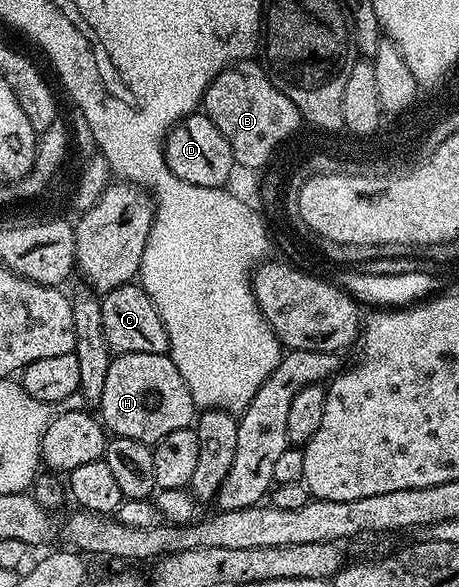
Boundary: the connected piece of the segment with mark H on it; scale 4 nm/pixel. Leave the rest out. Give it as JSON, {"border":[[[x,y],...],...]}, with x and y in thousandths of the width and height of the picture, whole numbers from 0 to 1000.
{"border":[[[266,600],[240,612],[216,714],[248,744],[285,746],[331,760],[364,739],[414,727],[431,702],[407,651],[399,651],[399,637],[381,630],[381,617],[362,601]]]}

